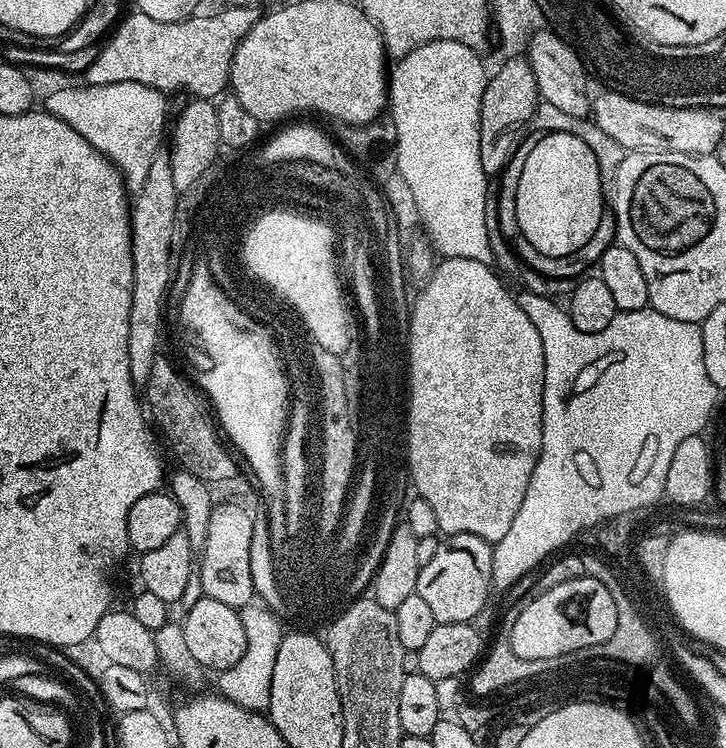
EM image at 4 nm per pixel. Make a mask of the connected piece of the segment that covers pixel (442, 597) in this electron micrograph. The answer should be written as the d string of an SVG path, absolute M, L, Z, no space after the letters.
M474 534L444 536L438 546L438 551L434 553L434 558L430 558L430 562L421 564L416 595L426 601L438 624L467 624L475 621L474 618L483 610L488 595L493 595L494 592L492 587L492 550L493 545L487 544L485 540Z

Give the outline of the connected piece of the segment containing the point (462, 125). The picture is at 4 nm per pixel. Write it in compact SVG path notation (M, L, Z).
M453 40L420 44L395 61L388 82L388 103L390 118L396 127L396 170L406 178L406 186L410 186L414 194L416 214L428 243L441 257L470 258L491 265L492 240L488 237L490 176L483 172L478 150L479 108L486 83L480 56L477 49Z

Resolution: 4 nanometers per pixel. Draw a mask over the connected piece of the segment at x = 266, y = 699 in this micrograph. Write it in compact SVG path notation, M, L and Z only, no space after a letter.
M246 605L238 611L242 618L242 630L246 630L246 650L242 658L234 662L234 666L219 673L218 692L248 712L263 713L270 702L270 678L274 678L274 658L278 658L278 646L284 641L286 628L270 608L263 610Z

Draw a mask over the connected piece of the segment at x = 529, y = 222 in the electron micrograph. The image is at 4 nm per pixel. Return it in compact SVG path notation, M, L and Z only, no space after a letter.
M543 133L540 145L528 156L530 163L525 164L520 182L516 206L520 235L535 247L538 254L573 252L591 230L597 229L598 220L606 211L598 159L586 142L572 133Z

